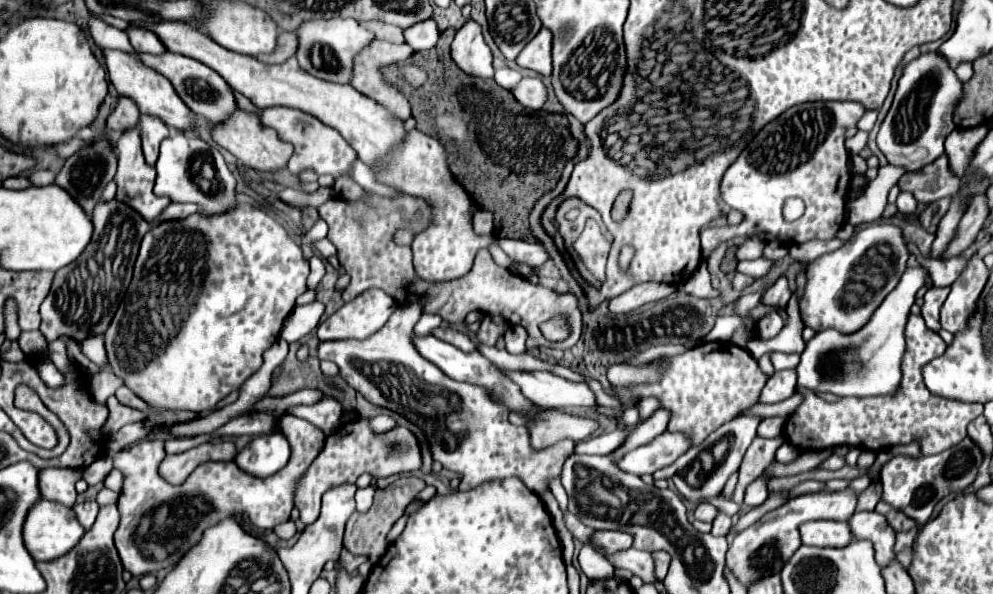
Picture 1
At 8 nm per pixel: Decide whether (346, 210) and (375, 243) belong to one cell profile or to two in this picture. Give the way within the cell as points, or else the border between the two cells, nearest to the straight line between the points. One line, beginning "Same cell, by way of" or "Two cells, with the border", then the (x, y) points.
Same cell, by way of (355, 230)

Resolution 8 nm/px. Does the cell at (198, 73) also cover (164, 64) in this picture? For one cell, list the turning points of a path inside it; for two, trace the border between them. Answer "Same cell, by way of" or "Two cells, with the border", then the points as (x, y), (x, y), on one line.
Same cell, by way of (181, 72)

